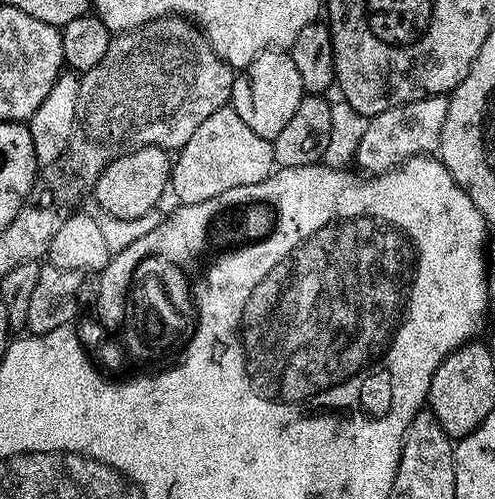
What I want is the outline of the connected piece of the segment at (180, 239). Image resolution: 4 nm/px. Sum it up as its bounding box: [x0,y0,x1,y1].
[99,200,218,323]

